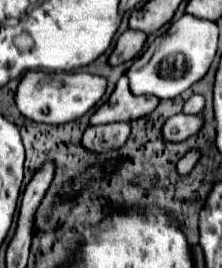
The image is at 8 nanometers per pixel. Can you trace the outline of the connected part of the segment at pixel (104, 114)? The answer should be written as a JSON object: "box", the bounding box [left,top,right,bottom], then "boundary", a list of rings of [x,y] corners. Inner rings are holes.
{"box":[89,77,159,125],"boundary":[[[121,77],[111,97],[89,117],[89,125],[105,125],[115,121],[133,121],[149,115],[157,107],[159,99],[151,95],[135,97],[127,87],[127,77]]]}

